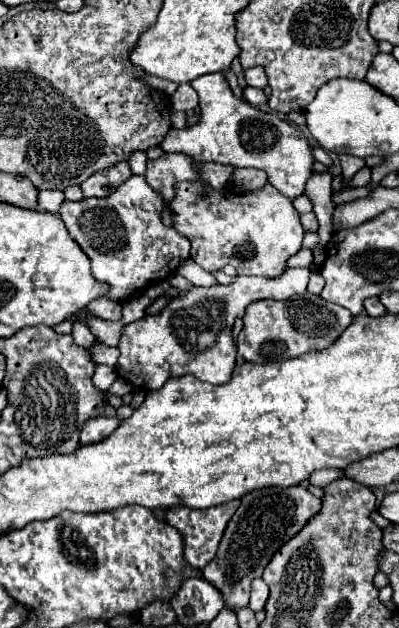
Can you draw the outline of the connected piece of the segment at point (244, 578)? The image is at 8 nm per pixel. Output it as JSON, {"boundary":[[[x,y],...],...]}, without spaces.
{"boundary":[[[304,486],[286,490],[262,488],[260,492],[250,492],[240,500],[238,510],[222,536],[216,558],[202,570],[202,578],[218,588],[224,596],[226,608],[238,610],[248,606],[250,582],[262,576],[270,558],[320,512],[320,506],[320,500],[314,498]]]}

